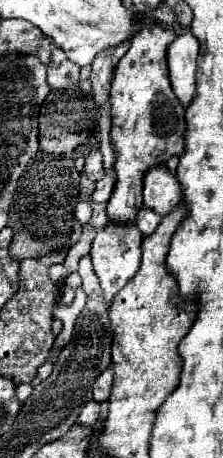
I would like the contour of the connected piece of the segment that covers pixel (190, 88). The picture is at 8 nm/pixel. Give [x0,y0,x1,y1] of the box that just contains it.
[168,32,198,106]

